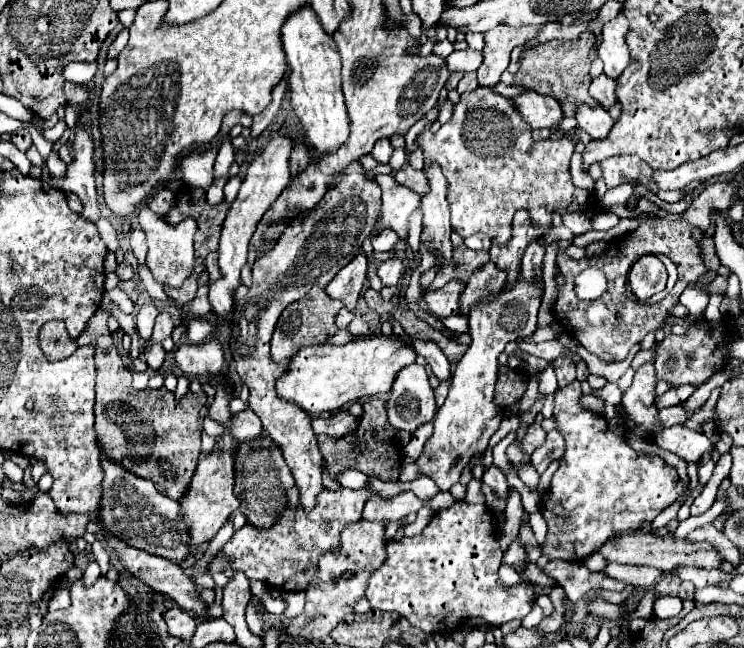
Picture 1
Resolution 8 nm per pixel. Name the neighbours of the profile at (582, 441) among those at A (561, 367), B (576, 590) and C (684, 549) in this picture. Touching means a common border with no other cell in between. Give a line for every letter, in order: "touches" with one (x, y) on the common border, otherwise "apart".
A: touches (566, 386)
B: touches (565, 559)
C: touches (615, 535)

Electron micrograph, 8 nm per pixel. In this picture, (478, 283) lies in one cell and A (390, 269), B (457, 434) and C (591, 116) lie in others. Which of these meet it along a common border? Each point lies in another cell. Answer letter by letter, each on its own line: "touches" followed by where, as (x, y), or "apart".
A: apart
B: touches (484, 301)
C: apart

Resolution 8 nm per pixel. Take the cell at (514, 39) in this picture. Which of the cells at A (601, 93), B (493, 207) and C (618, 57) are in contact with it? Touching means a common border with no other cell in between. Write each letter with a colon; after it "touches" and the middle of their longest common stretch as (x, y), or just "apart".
A: apart
B: touches (485, 86)
C: apart

